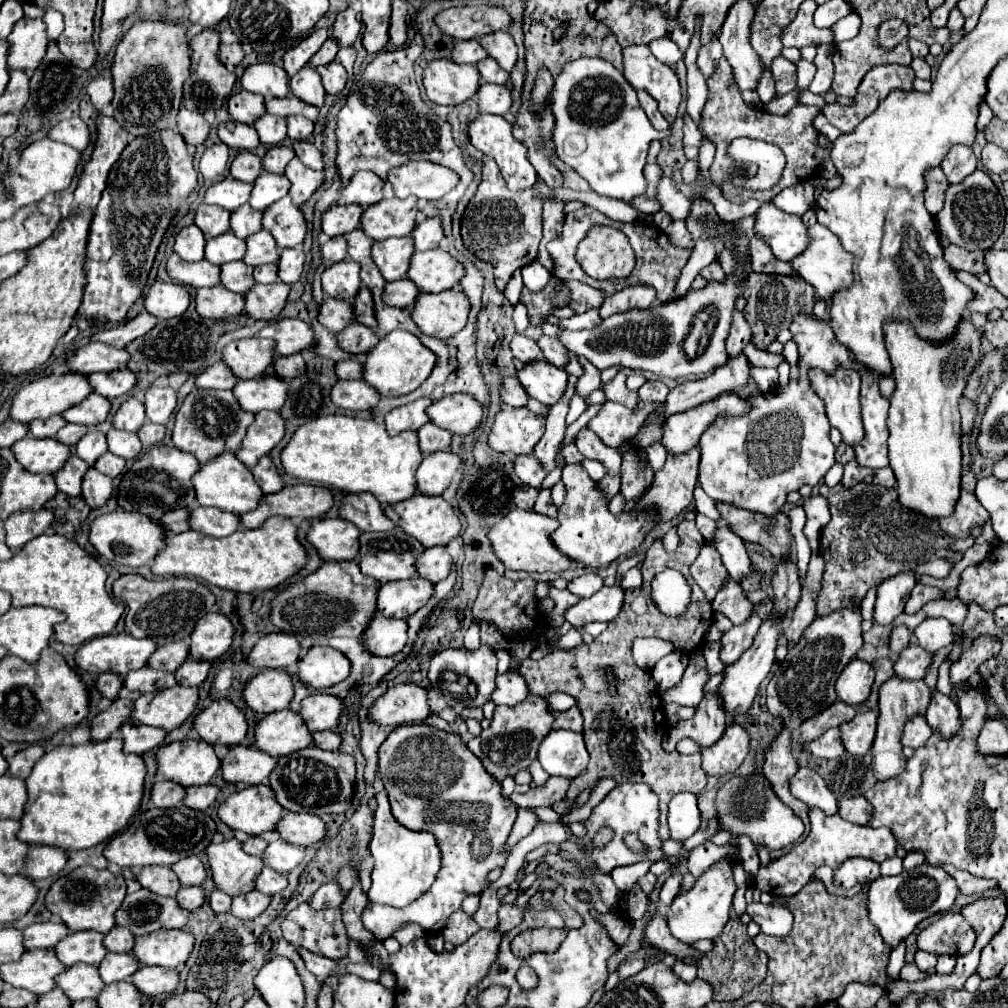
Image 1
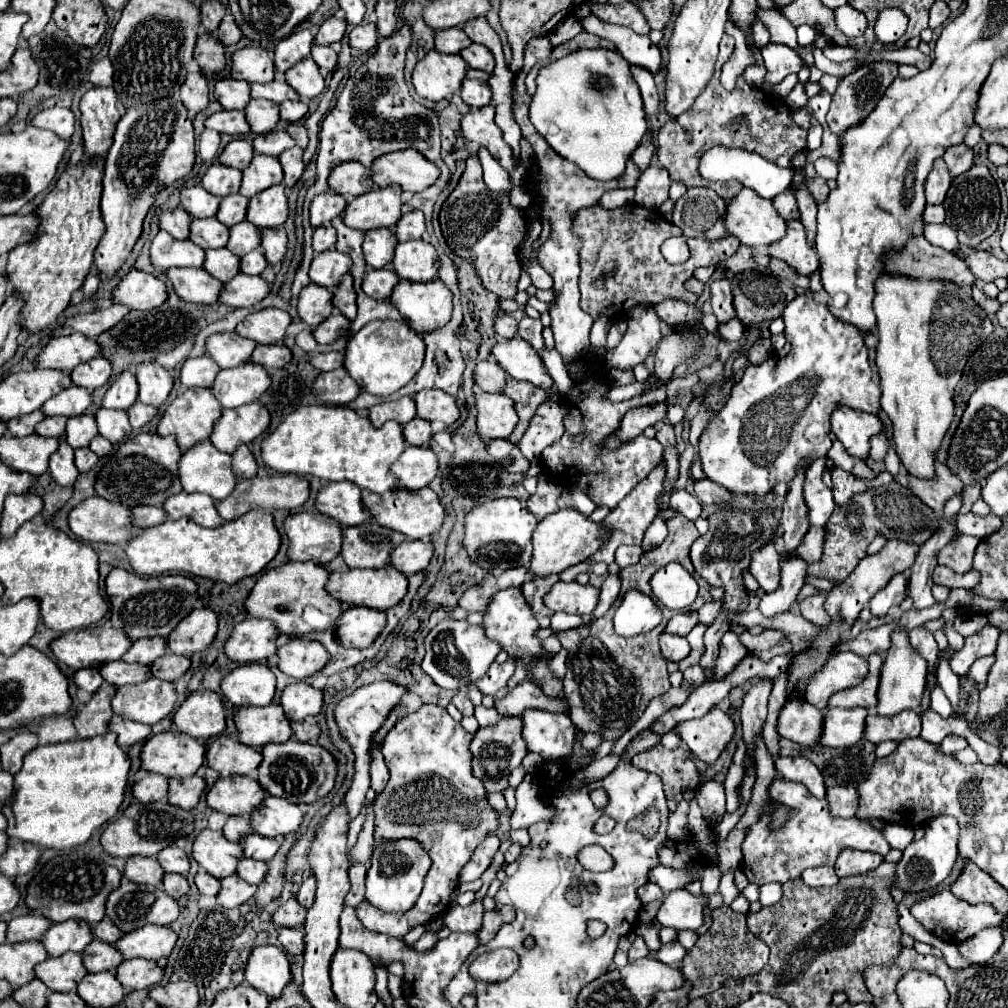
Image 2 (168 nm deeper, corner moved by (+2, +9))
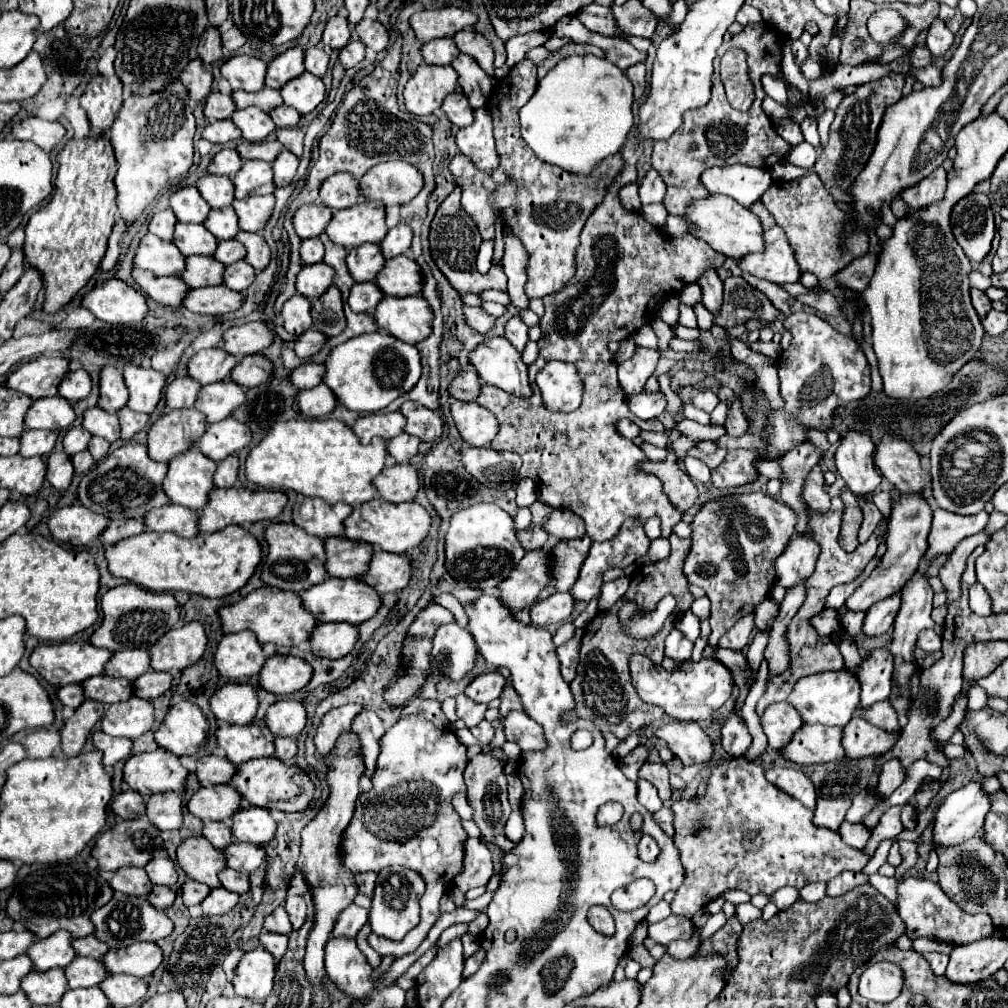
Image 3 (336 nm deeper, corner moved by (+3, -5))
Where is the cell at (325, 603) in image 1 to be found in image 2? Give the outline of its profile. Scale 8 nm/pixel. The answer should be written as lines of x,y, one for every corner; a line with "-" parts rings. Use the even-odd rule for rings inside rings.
312,561
306,563
284,563
264,573
244,601
244,609
252,617
270,619
280,633
312,633
336,629
342,607
334,597
324,591
328,571

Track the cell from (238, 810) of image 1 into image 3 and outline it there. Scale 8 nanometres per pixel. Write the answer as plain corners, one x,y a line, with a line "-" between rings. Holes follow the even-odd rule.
229,785
201,787
187,803
187,809
201,821
225,821
241,809
241,797

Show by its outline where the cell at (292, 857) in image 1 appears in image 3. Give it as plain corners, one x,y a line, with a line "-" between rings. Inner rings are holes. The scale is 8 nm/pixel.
231,843
227,849
223,849
223,853
227,857
227,867
247,875
257,871
257,867
265,861
265,851
251,843

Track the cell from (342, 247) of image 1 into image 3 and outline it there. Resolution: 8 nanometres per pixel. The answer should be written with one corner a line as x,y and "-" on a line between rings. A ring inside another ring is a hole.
305,239
301,243
301,259
305,265
313,265
313,263
323,261
323,255
325,255
325,247
319,239

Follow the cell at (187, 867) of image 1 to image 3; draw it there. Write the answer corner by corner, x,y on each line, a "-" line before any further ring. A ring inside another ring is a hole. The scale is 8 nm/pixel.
155,857
147,863
145,867
149,879
153,885
175,885
177,883
177,869
175,869
175,863
167,857

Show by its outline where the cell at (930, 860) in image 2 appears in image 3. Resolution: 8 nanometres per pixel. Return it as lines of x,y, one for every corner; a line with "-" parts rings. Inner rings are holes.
969,783
951,793
935,813
933,843
953,847
977,835
989,811
989,795
979,783

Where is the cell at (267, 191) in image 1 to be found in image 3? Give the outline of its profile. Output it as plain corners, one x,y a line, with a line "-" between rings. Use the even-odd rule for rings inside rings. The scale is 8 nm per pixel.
245,161
233,183
235,199
247,199
249,195
269,195
275,191
273,169
265,161

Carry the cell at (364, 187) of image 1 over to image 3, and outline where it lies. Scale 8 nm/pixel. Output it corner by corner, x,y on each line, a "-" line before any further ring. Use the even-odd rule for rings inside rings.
335,173
333,177
325,179
319,191
321,201
331,209
345,209
359,203
361,189
359,181
349,173

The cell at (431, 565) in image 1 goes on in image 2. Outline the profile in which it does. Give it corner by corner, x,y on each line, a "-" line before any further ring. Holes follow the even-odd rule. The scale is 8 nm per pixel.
404,539
398,547
390,551
390,565
396,571
404,575
414,575
416,571
422,571
428,567
432,559
434,547
430,541
410,541

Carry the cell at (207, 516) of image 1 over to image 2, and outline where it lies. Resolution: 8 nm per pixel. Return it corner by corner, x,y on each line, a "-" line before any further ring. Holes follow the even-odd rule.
182,491
174,497
168,497
162,509
168,513
170,519
192,517
192,521
202,527
216,527
218,523
222,525
222,517
218,517
214,499
210,499
204,493
184,493

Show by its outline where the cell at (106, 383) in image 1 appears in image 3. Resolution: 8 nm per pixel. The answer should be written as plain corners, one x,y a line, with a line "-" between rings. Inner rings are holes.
77,369
77,371
69,371
63,377
63,381
59,385
59,395
69,399
71,403
75,403
75,401
85,399
91,393
91,387
93,385
91,385
89,373
85,369

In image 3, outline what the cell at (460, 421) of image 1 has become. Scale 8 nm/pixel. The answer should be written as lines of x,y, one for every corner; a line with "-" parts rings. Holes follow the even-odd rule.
405,401
401,405
401,413
407,417
405,433
419,437
421,441
435,441
443,433
443,421
437,413
421,407
415,401

